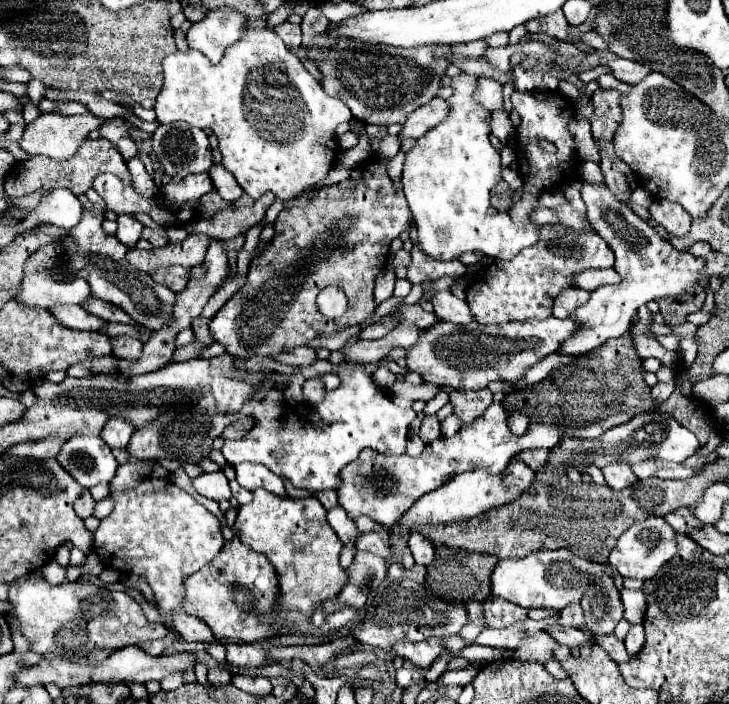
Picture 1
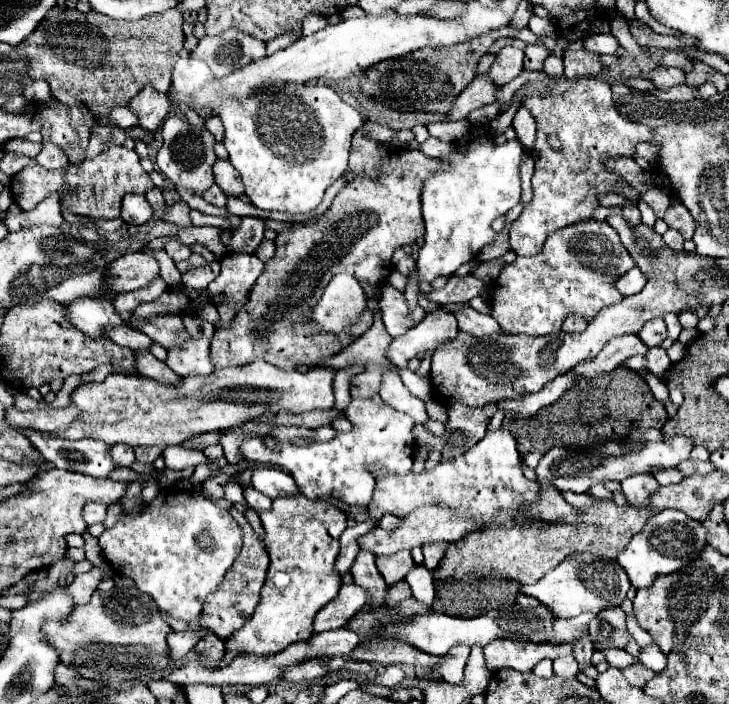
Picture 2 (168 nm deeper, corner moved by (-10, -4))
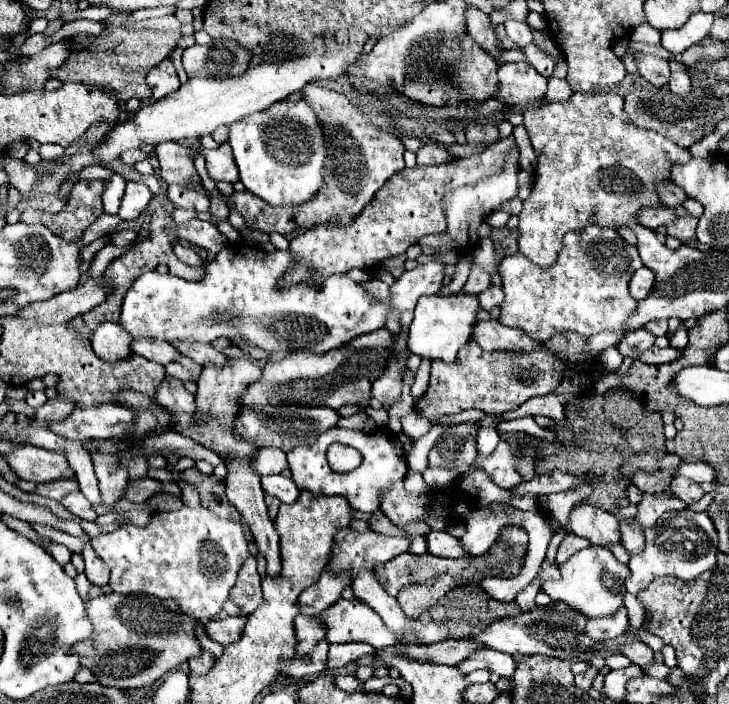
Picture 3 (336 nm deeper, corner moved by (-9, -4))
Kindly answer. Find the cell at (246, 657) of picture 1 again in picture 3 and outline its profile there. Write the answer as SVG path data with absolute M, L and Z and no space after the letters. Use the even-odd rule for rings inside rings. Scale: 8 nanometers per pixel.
M355 642L355 644L331 644L329 656L327 656L327 670L337 670L347 666L349 662L355 662L361 656L373 654L371 646Z

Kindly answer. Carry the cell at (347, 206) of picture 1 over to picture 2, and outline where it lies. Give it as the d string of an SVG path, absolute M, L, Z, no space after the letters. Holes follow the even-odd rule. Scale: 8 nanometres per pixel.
M398 150L390 158L384 160L384 172L378 180L366 180L356 178L356 182L346 184L340 194L334 198L332 206L326 214L318 218L316 224L296 224L292 230L278 234L276 238L276 254L272 260L266 262L264 272L256 280L248 304L240 310L240 314L234 316L230 328L218 328L212 344L212 364L214 368L232 368L232 366L244 366L248 362L266 360L280 368L296 368L298 364L316 366L324 358L336 356L346 346L350 346L358 336L362 336L372 326L372 312L364 312L360 316L360 322L354 326L348 326L340 334L300 334L296 330L296 322L300 322L302 314L308 314L316 300L324 294L326 284L330 278L338 272L346 272L356 276L358 280L368 280L372 284L380 284L388 278L392 272L392 254L396 248L404 244L414 244L424 236L424 220L422 220L422 206L420 206L420 190L430 174L442 168L442 162L438 158L426 158L420 150Z

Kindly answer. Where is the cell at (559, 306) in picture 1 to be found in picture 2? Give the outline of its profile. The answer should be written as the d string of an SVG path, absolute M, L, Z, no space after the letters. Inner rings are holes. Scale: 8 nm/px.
M570 316L564 320L564 326L562 330L564 332L582 332L586 328L586 320L580 318L580 316Z

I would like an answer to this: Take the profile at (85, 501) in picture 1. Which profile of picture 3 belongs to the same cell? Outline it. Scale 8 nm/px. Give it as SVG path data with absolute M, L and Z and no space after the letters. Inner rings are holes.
M71 492L71 494L67 494L61 504L63 504L71 514L79 516L81 520L89 520L89 522L95 522L95 520L97 520L95 508L91 506L91 502L89 502L81 492Z

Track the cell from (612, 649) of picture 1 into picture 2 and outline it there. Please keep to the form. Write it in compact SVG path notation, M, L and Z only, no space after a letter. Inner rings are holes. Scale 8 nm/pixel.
M636 664L636 666L630 666L630 668L624 668L622 674L624 674L624 678L626 678L632 686L636 686L636 688L644 688L644 684L656 676L652 670L648 670L648 668L642 666L642 664Z

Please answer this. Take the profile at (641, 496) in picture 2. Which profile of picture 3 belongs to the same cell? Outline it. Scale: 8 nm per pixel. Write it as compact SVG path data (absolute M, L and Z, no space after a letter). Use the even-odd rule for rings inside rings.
M641 492L641 502L637 504L637 520L643 528L653 526L663 512L683 510L685 504L679 498L657 498L655 494Z

